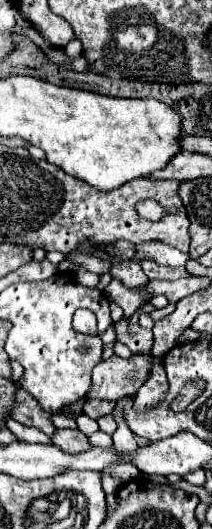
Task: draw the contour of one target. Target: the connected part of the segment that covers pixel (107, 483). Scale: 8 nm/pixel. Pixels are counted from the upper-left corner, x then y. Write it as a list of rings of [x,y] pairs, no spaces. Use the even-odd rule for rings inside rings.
[[[102,474],[101,480],[103,490],[104,492],[107,492],[107,494],[115,494],[115,492],[117,492],[122,485],[119,478],[107,476],[107,474]]]

